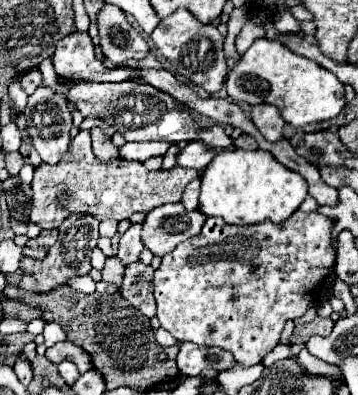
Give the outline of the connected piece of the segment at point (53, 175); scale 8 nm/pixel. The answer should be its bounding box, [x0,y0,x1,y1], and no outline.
[29,131,201,229]

